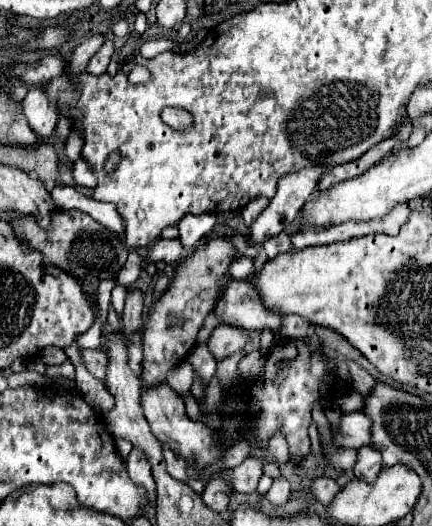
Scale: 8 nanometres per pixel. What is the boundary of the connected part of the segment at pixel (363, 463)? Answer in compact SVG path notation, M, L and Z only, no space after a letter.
M373 445L361 447L357 451L357 463L353 467L353 473L357 479L373 483L377 479L377 473L381 471L381 467L383 467L381 465L381 453Z

